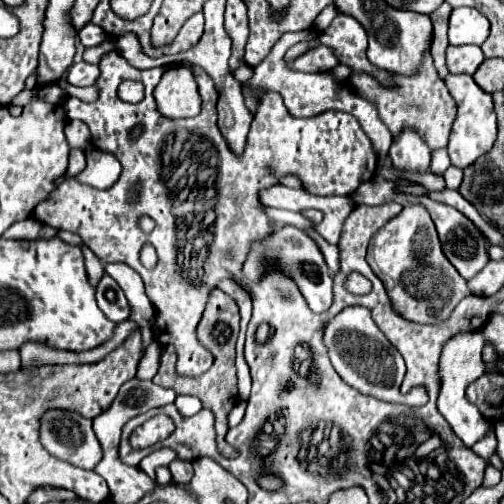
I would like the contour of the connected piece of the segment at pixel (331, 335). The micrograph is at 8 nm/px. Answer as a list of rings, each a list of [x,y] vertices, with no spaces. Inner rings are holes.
[[[351,307],[349,313],[339,313],[325,327],[325,345],[329,349],[331,363],[345,383],[383,401],[396,402],[408,406],[423,406],[428,401],[424,387],[414,387],[402,395],[399,387],[405,375],[405,361],[391,347],[391,343],[381,335],[379,327],[371,319],[371,311],[363,307]]]

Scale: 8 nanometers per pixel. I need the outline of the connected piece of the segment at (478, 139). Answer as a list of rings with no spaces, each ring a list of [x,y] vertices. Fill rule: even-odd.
[[[449,73],[445,77],[445,83],[447,83],[451,97],[457,103],[457,119],[451,127],[451,139],[449,139],[449,157],[451,157],[451,165],[465,169],[471,163],[475,163],[475,159],[485,155],[497,139],[497,117],[493,111],[493,99],[473,81],[471,75]]]

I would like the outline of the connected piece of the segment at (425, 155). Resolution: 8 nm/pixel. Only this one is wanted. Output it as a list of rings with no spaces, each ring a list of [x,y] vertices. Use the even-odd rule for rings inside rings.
[[[403,129],[399,135],[393,137],[389,157],[397,169],[407,171],[427,171],[431,163],[431,151],[427,143],[423,143],[421,135],[413,129]]]

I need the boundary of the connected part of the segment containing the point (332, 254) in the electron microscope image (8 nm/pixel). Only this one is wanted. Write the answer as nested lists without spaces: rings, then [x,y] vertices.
[[[307,229],[307,233],[309,233],[309,235],[315,239],[315,243],[319,245],[319,249],[321,249],[321,253],[323,253],[329,269],[331,269],[333,273],[337,273],[337,271],[339,271],[339,249],[337,249],[335,245],[325,243],[325,241],[315,233],[315,229]]]

